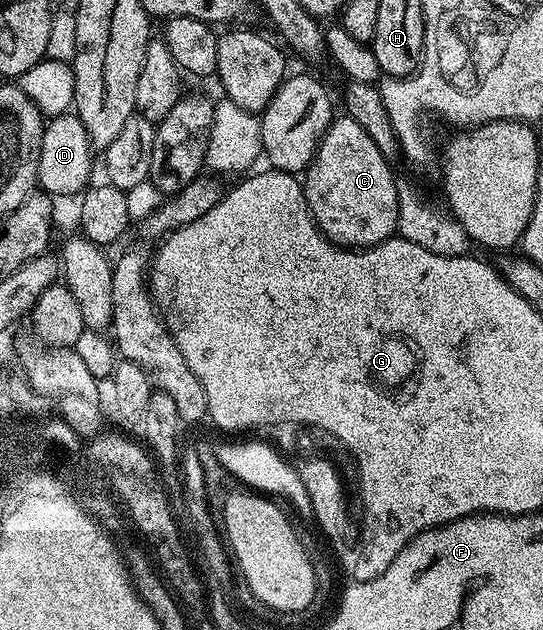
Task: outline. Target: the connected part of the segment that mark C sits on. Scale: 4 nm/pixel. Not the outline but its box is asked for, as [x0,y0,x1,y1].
[302,116,400,246]

